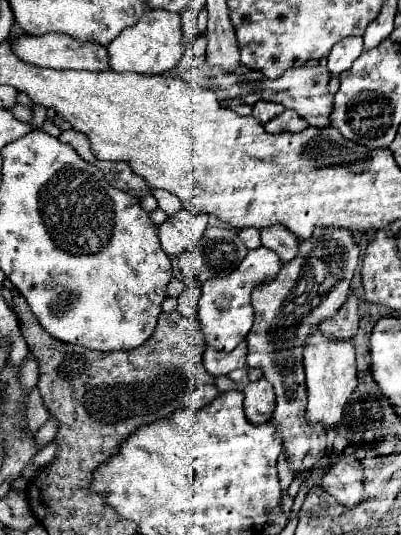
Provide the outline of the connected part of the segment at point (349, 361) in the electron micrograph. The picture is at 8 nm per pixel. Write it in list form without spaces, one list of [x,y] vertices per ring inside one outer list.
[[[321,331],[307,339],[303,353],[305,377],[307,377],[307,423],[323,425],[335,429],[345,413],[345,405],[357,387],[357,367],[355,367],[355,347],[349,341],[331,341]]]

